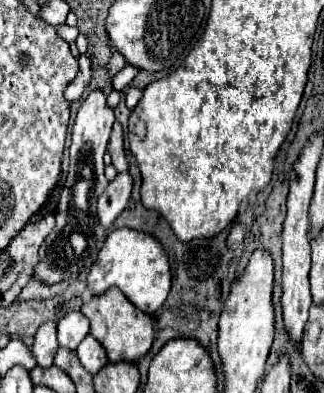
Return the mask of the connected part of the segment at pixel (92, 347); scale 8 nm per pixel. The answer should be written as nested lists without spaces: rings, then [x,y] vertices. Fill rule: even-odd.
[[[90,335],[78,345],[76,355],[78,355],[80,363],[84,365],[84,369],[88,373],[92,373],[92,375],[96,375],[108,363],[108,357],[106,357],[104,347],[94,337],[90,337]]]

